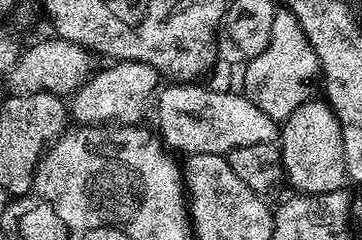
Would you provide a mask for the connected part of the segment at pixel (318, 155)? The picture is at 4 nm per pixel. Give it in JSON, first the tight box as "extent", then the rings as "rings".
{"extent":[279,99,346,194],"rings":[[[310,99],[295,107],[293,114],[280,126],[279,144],[286,182],[294,185],[298,194],[330,193],[346,184],[343,131],[328,101]]]}

